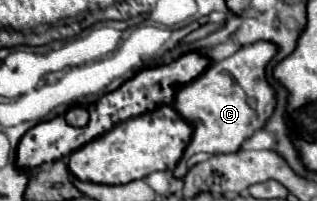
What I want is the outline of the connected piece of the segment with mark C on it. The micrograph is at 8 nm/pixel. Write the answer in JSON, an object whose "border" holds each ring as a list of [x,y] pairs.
{"border":[[[255,42],[251,46],[243,46],[233,56],[213,62],[199,78],[195,78],[195,82],[191,82],[191,86],[183,86],[183,90],[175,94],[173,108],[179,110],[179,114],[195,128],[183,160],[173,171],[176,178],[182,179],[186,175],[185,160],[191,154],[237,152],[247,138],[267,124],[275,112],[277,96],[265,78],[265,68],[275,54],[277,46],[273,42]]]}

